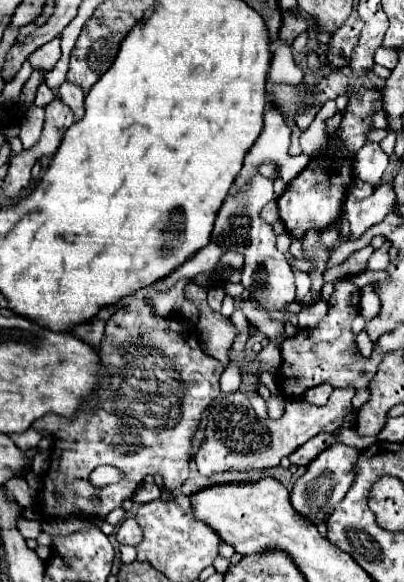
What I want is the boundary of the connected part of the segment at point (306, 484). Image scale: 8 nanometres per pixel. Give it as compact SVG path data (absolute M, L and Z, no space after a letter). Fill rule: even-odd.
M335 443L329 449L323 451L323 455L319 455L319 459L315 459L307 471L303 473L303 477L297 479L293 491L291 491L291 503L293 507L303 513L303 517L307 517L313 523L319 523L323 519L327 519L329 511L345 497L345 493L349 491L353 479L355 479L355 464L361 451L357 447L349 447L343 443Z

